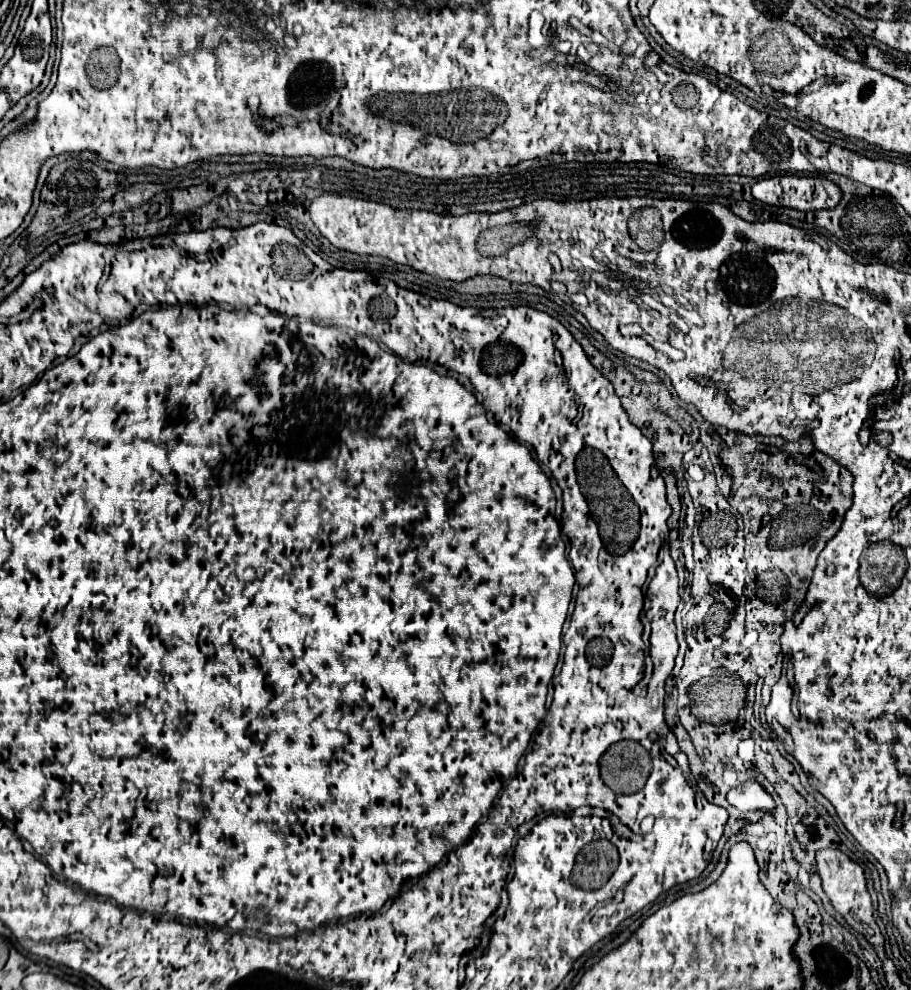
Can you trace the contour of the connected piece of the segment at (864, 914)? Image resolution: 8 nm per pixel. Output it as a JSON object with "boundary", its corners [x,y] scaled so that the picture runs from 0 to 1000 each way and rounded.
{"boundary":[[[900,858],[896,862],[896,872],[898,872],[898,882],[902,886],[905,902],[909,904],[915,918],[929,928],[929,932],[937,940],[946,942],[953,948],[953,953],[962,959],[962,963],[970,975],[981,975],[979,969],[975,969],[975,965],[970,961],[970,946],[957,926],[957,910],[955,910],[955,902],[951,898],[951,886],[948,886],[946,876],[942,872],[937,872],[931,864],[926,864],[922,858]]]}

